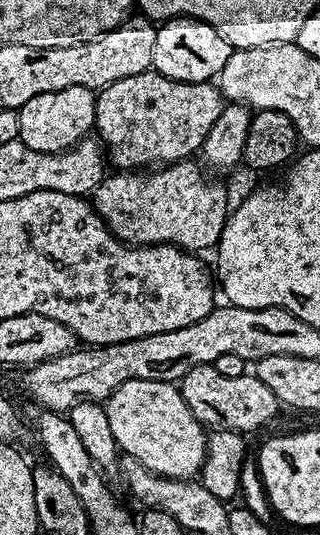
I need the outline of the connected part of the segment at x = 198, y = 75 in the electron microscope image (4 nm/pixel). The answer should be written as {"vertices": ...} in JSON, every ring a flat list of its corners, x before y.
{"vertices":[[173,17,157,28,157,44,153,46,153,69,154,72,165,75,174,81,211,81,218,78,221,67,229,63,229,55,233,52,231,44,209,23,196,21,194,17]]}

